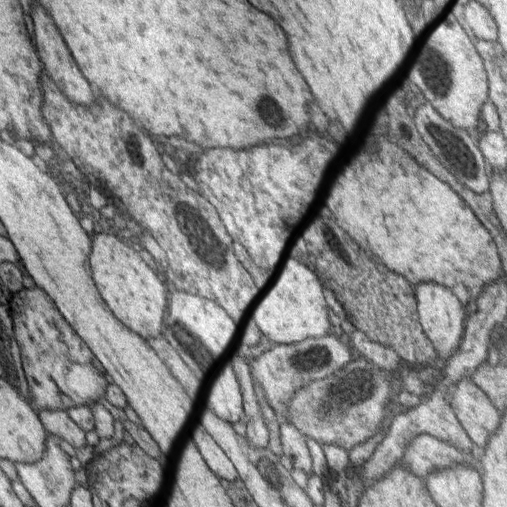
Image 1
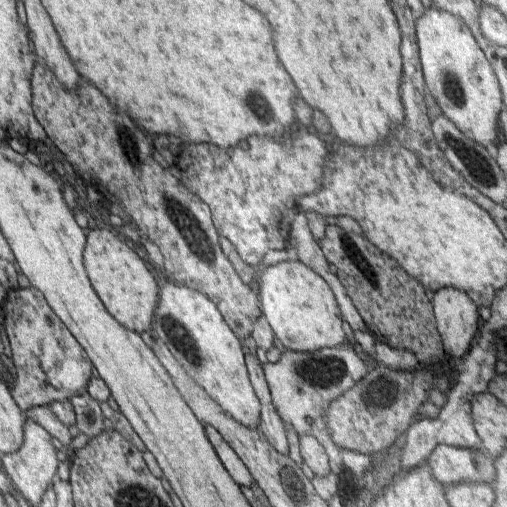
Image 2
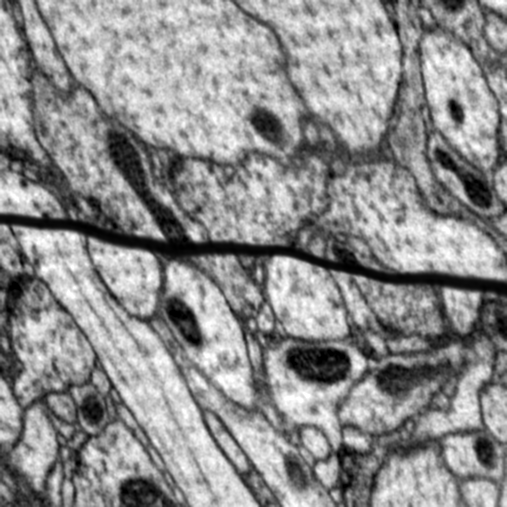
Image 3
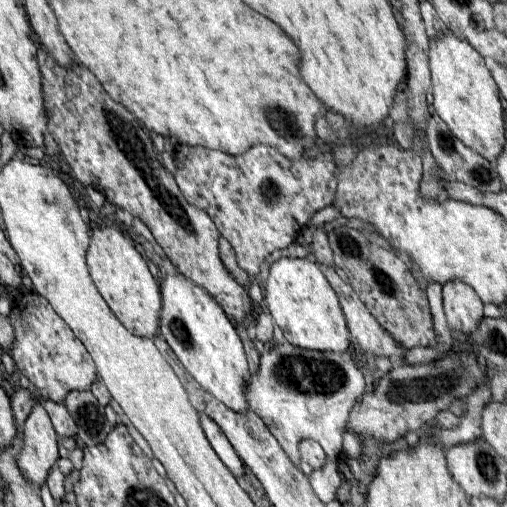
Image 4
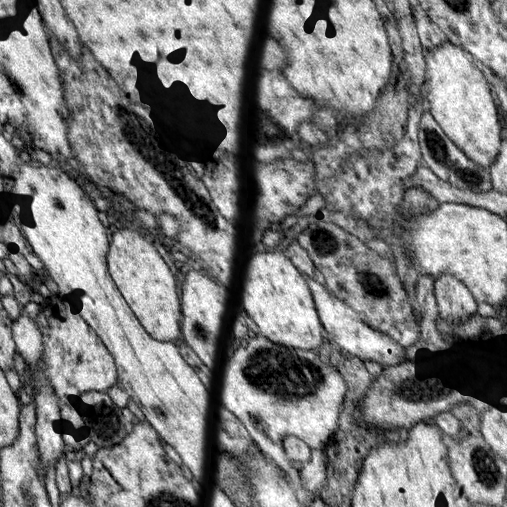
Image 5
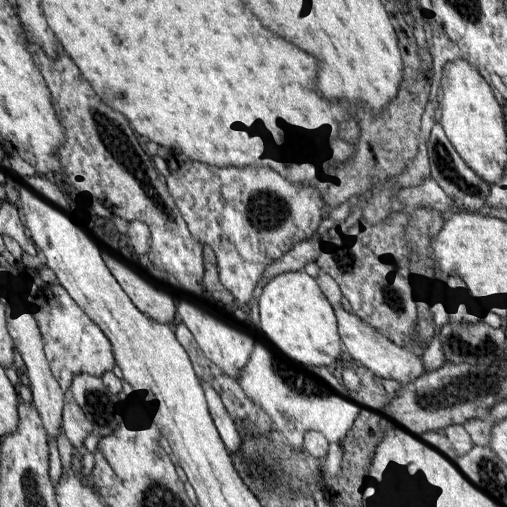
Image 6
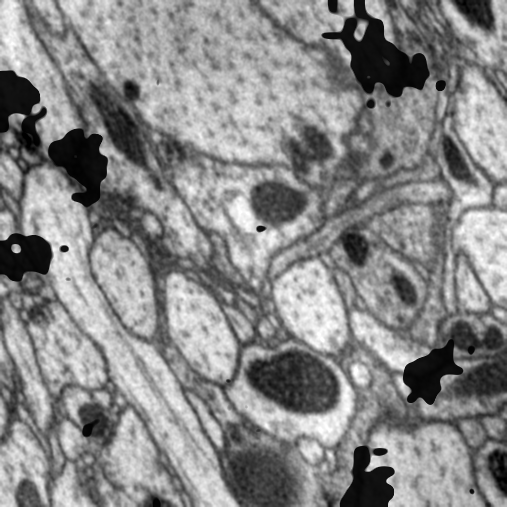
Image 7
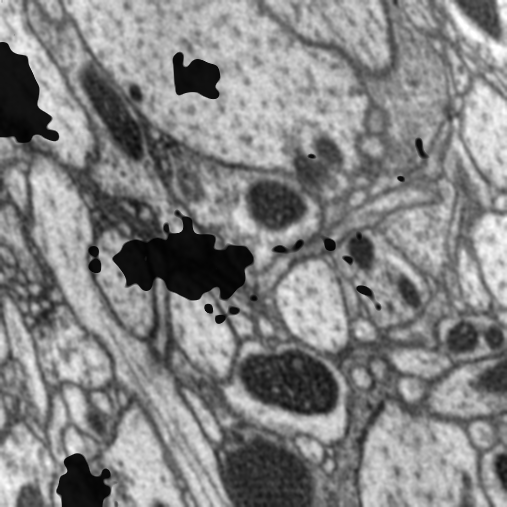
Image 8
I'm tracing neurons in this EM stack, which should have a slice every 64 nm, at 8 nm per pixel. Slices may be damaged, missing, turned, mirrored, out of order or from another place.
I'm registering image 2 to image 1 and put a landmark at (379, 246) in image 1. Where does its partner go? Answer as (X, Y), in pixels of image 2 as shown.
(396, 255)

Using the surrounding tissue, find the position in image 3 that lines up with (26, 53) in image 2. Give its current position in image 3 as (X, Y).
(23, 70)

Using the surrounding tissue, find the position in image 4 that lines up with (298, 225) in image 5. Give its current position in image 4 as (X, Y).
(327, 229)

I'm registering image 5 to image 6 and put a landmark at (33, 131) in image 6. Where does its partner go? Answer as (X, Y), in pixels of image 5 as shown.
(52, 120)

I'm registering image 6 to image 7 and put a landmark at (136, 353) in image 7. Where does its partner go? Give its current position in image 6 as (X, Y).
(149, 336)

